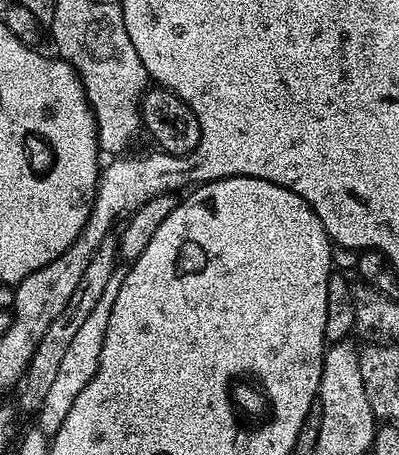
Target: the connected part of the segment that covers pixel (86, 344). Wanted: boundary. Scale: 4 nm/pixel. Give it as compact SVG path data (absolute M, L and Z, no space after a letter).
M117 271L110 275L110 283L106 283L106 291L98 298L98 303L90 315L82 323L81 329L76 332L74 339L70 343L66 356L62 358L62 364L58 367L58 375L54 378L54 384L50 386L50 391L44 400L44 406L38 410L38 428L41 433L51 435L62 427L62 419L66 419L66 411L74 404L74 399L78 399L78 391L94 379L98 371L98 363L102 359L102 343L106 340L106 326L110 323L110 311L114 311L114 299L118 299L118 291L122 291L124 273Z

